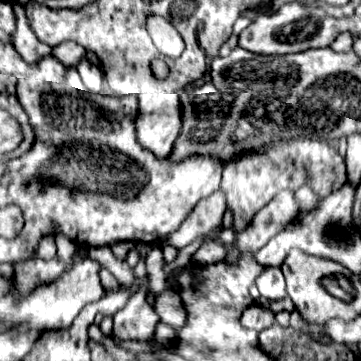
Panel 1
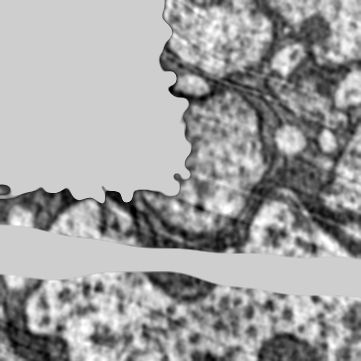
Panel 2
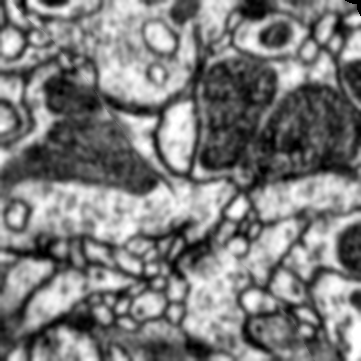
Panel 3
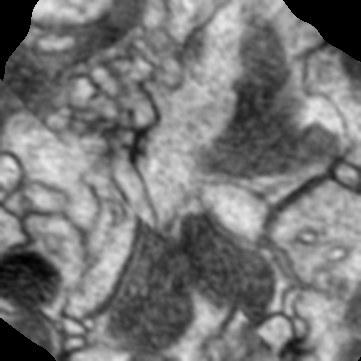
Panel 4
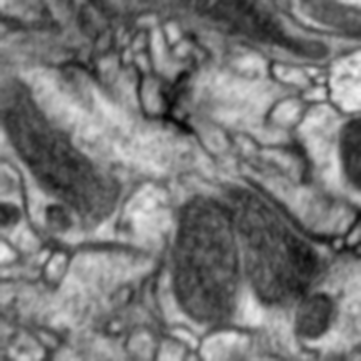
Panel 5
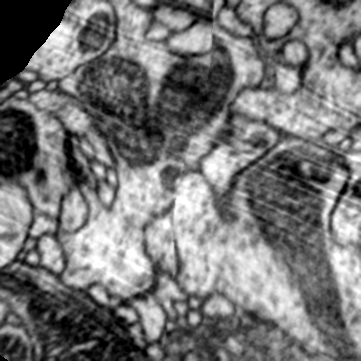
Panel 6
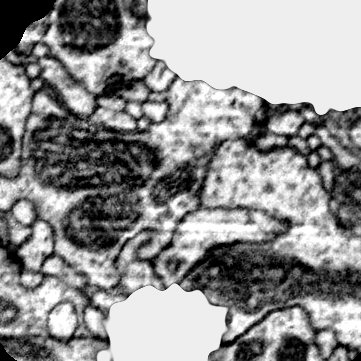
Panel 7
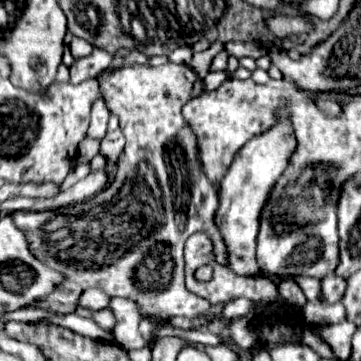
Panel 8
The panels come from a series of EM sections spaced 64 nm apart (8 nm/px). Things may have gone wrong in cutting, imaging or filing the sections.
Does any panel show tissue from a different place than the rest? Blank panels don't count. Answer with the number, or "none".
2

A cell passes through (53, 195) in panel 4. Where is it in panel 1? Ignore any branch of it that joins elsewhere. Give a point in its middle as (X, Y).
(271, 285)

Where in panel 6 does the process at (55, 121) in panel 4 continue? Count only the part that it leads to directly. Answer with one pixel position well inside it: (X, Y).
(97, 294)

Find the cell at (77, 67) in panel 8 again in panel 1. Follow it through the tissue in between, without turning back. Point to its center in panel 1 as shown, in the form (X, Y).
(254, 317)

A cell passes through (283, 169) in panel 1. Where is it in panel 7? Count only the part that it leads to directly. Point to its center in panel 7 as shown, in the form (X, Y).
(72, 94)

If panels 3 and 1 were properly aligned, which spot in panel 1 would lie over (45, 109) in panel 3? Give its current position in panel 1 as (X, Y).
(39, 122)

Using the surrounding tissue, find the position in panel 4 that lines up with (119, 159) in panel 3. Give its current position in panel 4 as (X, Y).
(229, 160)

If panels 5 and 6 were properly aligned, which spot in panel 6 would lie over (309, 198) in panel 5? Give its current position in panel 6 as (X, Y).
(66, 120)

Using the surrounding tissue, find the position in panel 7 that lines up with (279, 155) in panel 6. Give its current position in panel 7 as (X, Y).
(188, 278)

